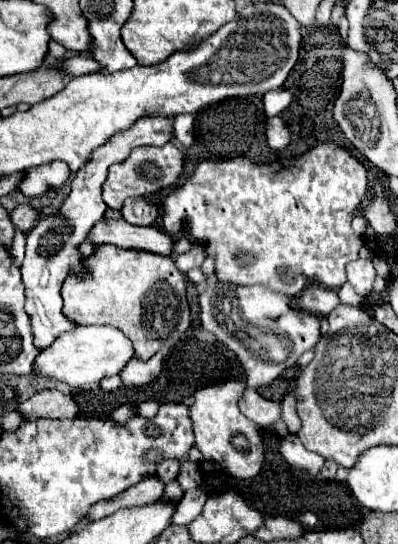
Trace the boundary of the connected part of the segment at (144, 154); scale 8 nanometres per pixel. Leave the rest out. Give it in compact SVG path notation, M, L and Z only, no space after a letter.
M172 142L164 144L162 148L156 148L156 146L134 148L124 162L110 166L108 178L104 182L104 202L110 208L120 210L122 202L126 198L132 198L132 196L150 196L152 192L158 192L158 190L174 184L174 180L182 172L182 164L184 164L184 154Z

